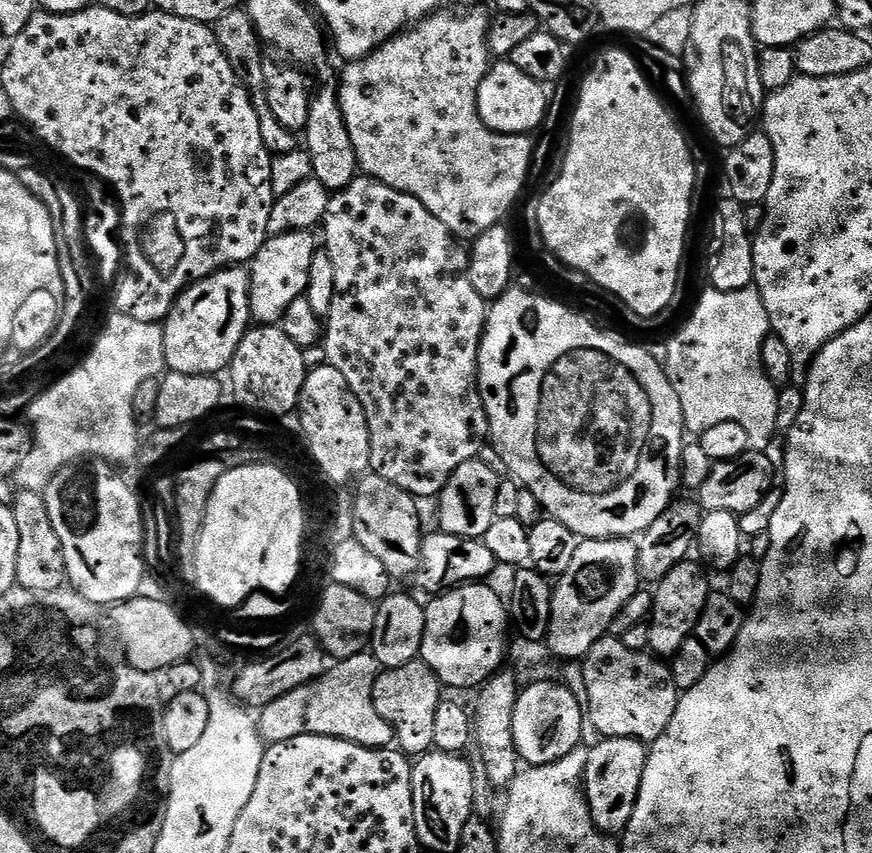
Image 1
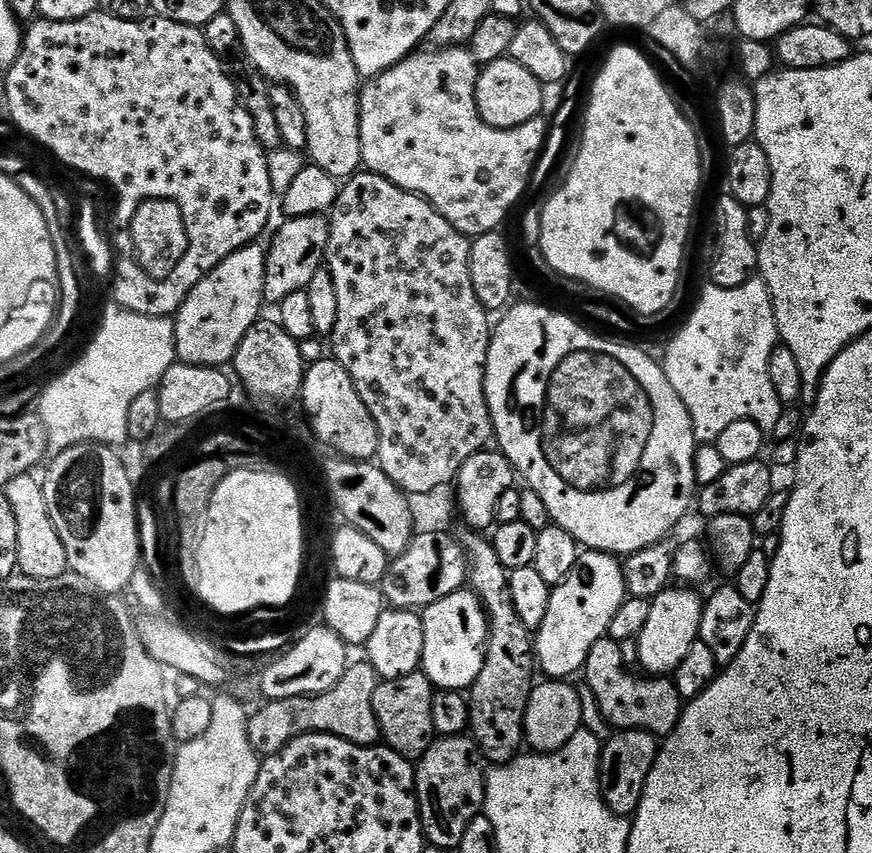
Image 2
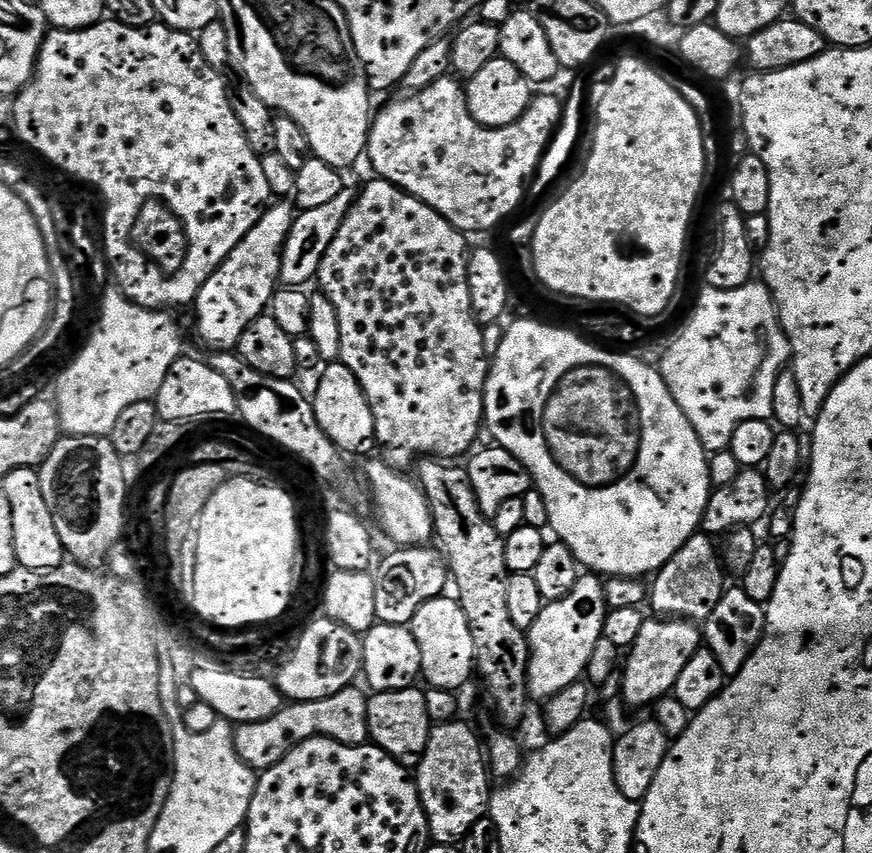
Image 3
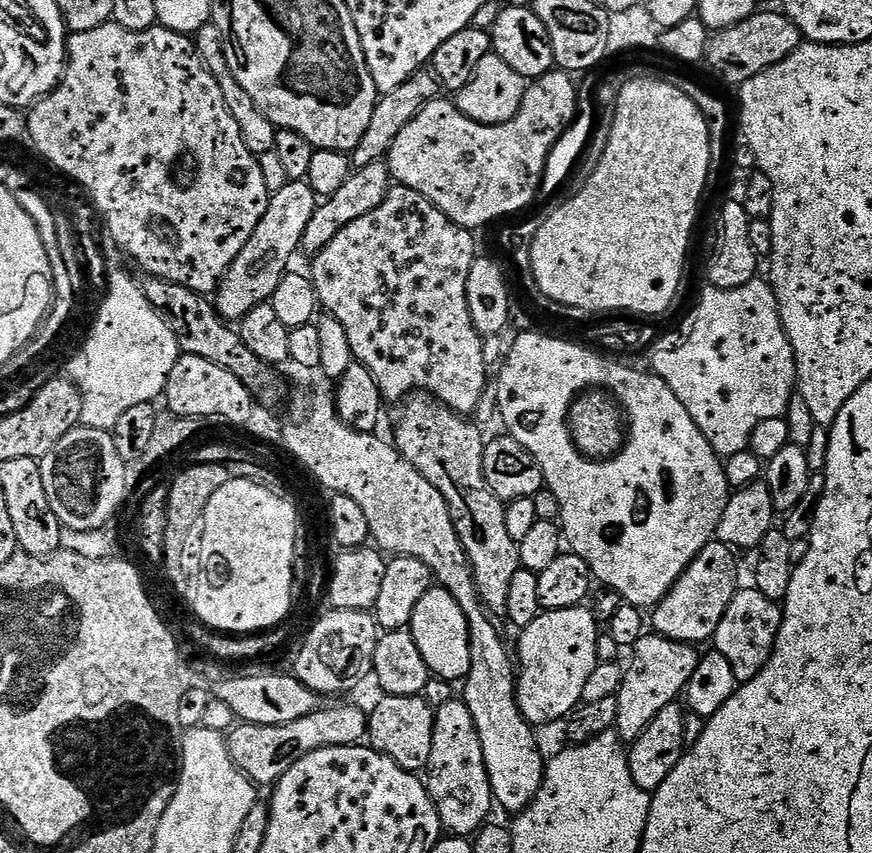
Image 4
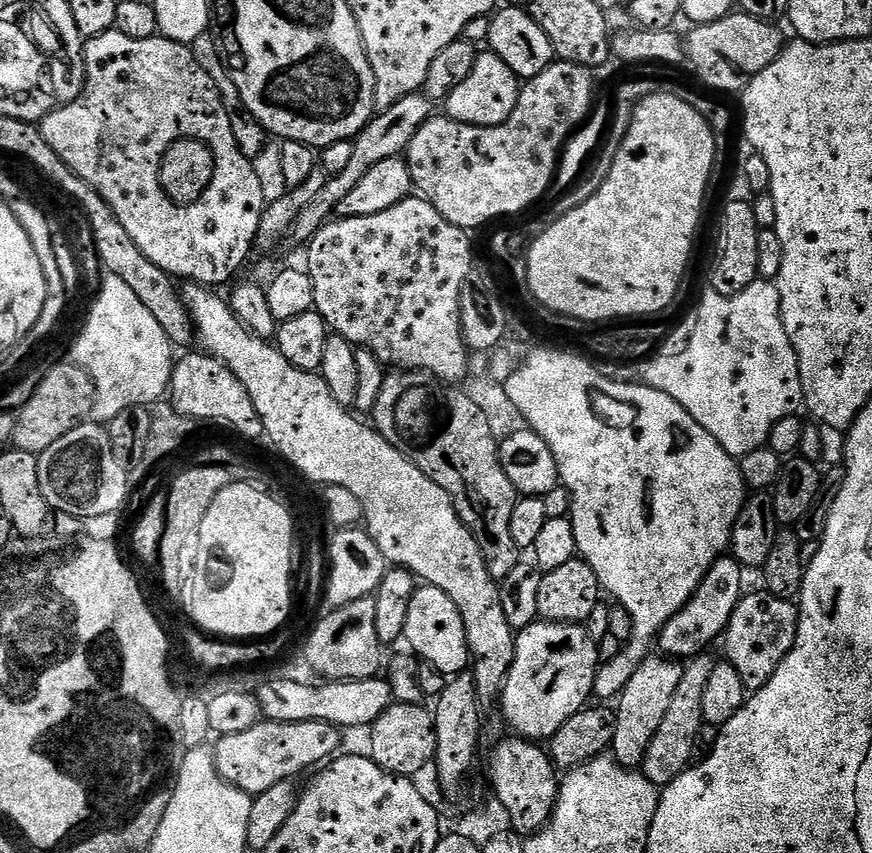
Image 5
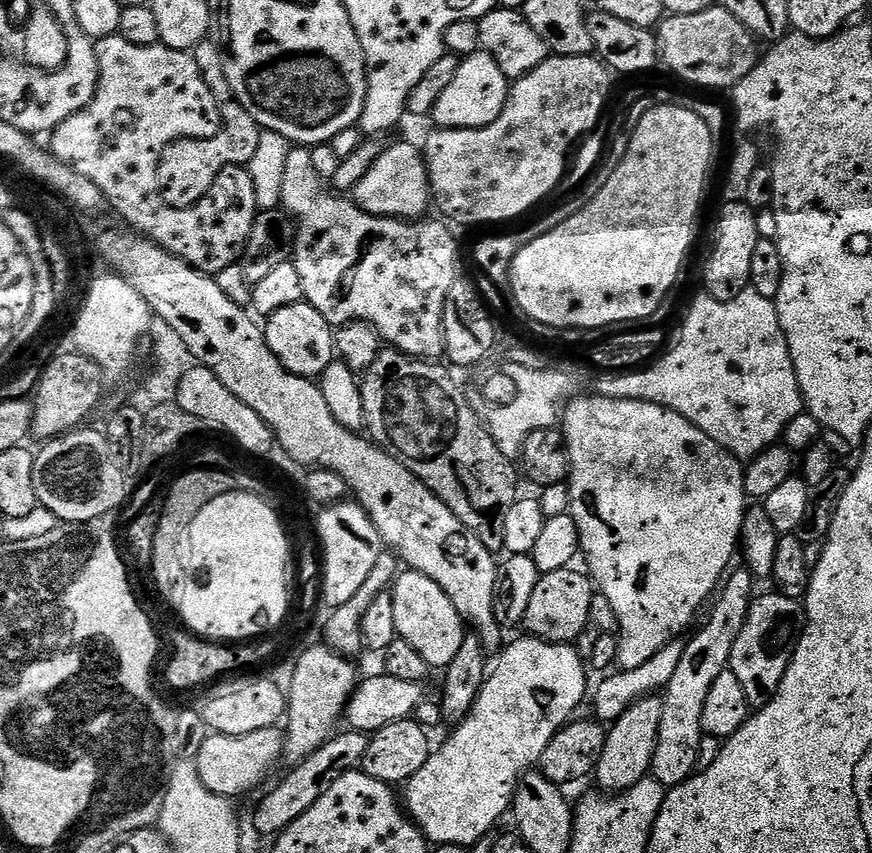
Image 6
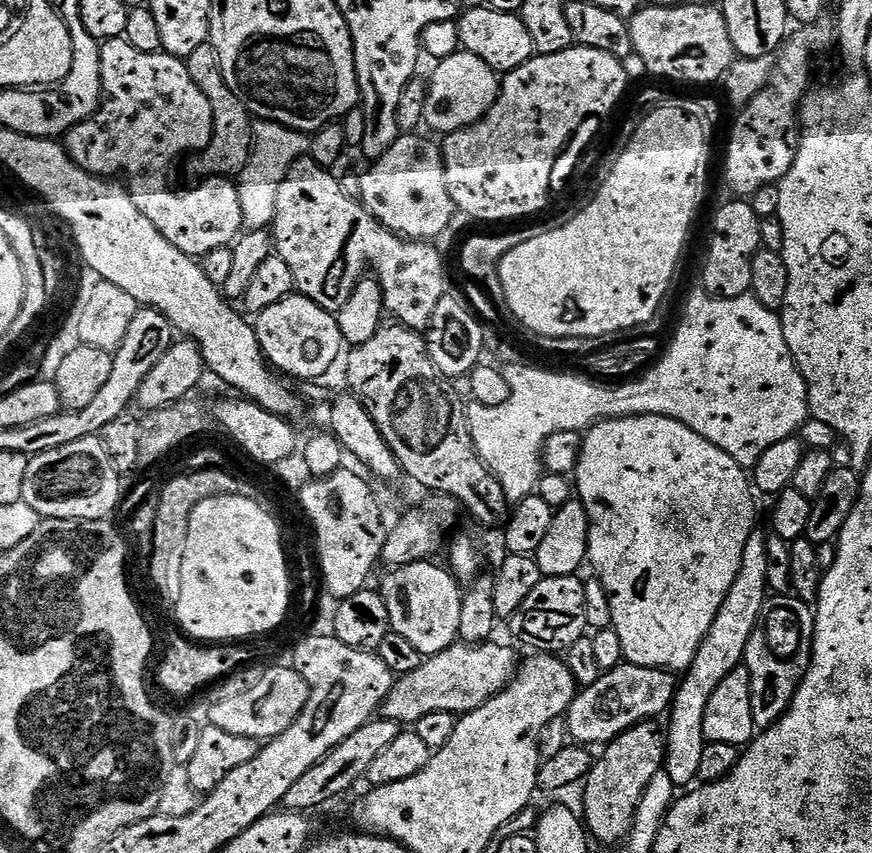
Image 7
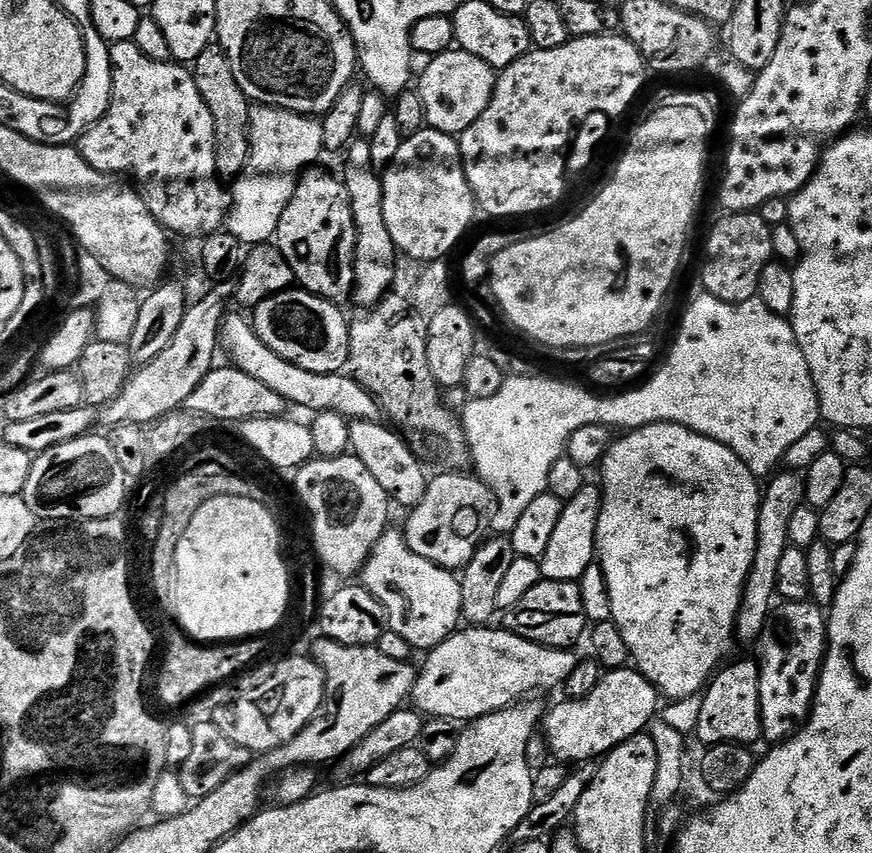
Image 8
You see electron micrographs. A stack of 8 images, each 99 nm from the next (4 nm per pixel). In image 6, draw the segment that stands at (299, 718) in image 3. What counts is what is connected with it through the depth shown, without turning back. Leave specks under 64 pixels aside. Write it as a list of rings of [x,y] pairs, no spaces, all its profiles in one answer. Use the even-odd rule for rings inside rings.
[[[279,727],[250,734],[210,734],[198,750],[194,767],[202,786],[219,796],[237,798],[252,792],[284,760],[285,733]]]

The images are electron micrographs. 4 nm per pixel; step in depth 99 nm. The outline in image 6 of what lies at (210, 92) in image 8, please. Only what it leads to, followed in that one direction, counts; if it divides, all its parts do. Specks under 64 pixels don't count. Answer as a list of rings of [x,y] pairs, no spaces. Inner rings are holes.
[[[206,38],[196,45],[194,55],[198,70],[204,75],[206,86],[216,99],[220,111],[220,132],[208,140],[175,140],[160,156],[158,166],[158,190],[160,197],[172,208],[193,208],[214,186],[218,174],[230,166],[247,166],[258,151],[260,123],[236,101],[234,90],[224,73],[224,57],[217,41]]]

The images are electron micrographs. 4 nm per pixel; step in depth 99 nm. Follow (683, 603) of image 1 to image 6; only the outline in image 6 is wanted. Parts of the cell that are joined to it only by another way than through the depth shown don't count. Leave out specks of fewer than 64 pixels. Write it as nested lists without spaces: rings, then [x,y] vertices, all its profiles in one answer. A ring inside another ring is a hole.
[[[659,695],[645,696],[636,700],[607,729],[606,746],[602,746],[602,758],[598,758],[598,766],[594,780],[601,784],[608,794],[627,792],[638,782],[642,782],[652,771],[654,750],[658,746],[658,734],[662,726],[662,710],[664,701]]]

